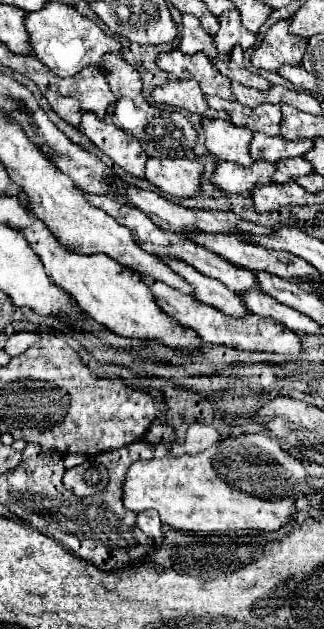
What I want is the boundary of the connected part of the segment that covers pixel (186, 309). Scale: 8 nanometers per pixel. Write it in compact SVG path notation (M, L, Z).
M143 276L143 282L149 286L151 294L155 296L157 306L171 316L173 320L177 320L181 326L195 330L205 342L211 344L225 344L225 346L235 346L235 348L243 348L243 350L269 350L269 352L279 352L279 354L287 354L289 358L295 358L299 354L299 336L293 334L291 330L287 330L283 324L277 324L275 320L269 320L265 316L259 314L245 314L243 318L233 318L227 316L223 312L219 312L217 308L209 306L209 304L201 304L199 300L195 300L193 296L185 296L181 292L177 292L175 288L167 286L165 282L157 282L151 280L149 276Z

